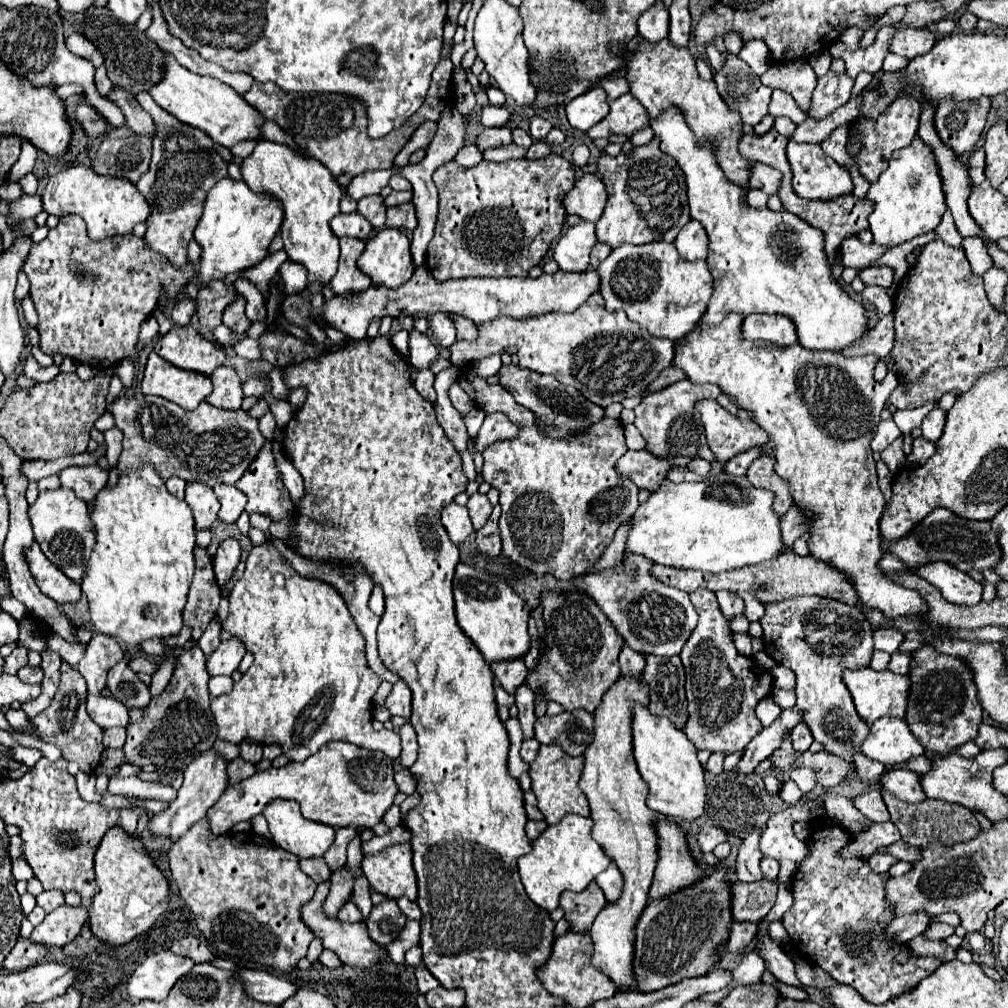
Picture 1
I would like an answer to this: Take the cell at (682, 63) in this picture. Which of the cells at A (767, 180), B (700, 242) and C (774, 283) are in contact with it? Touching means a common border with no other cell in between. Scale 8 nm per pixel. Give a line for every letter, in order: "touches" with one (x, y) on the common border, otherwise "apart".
A: touches (751, 175)
B: apart
C: touches (701, 147)

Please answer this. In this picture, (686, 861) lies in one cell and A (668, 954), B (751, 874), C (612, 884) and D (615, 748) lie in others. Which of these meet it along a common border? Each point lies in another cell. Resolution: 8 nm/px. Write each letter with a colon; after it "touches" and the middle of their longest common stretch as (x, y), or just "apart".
A: touches (679, 890)
B: apart
C: apart
D: touches (656, 859)

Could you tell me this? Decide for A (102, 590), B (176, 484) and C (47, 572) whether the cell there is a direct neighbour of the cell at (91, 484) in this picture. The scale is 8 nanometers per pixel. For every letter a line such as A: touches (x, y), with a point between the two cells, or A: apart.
A: touches (98, 492)
B: apart
C: apart

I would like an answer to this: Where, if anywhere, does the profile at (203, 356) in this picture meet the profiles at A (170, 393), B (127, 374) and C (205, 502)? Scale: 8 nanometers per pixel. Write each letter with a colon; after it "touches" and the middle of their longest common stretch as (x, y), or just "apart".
A: touches (178, 367)
B: apart
C: apart

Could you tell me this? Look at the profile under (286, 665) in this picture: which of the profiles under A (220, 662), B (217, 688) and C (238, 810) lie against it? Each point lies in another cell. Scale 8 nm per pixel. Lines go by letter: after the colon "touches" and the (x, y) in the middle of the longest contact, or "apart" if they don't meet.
A: touches (241, 642)
B: touches (224, 693)
C: touches (345, 741)

